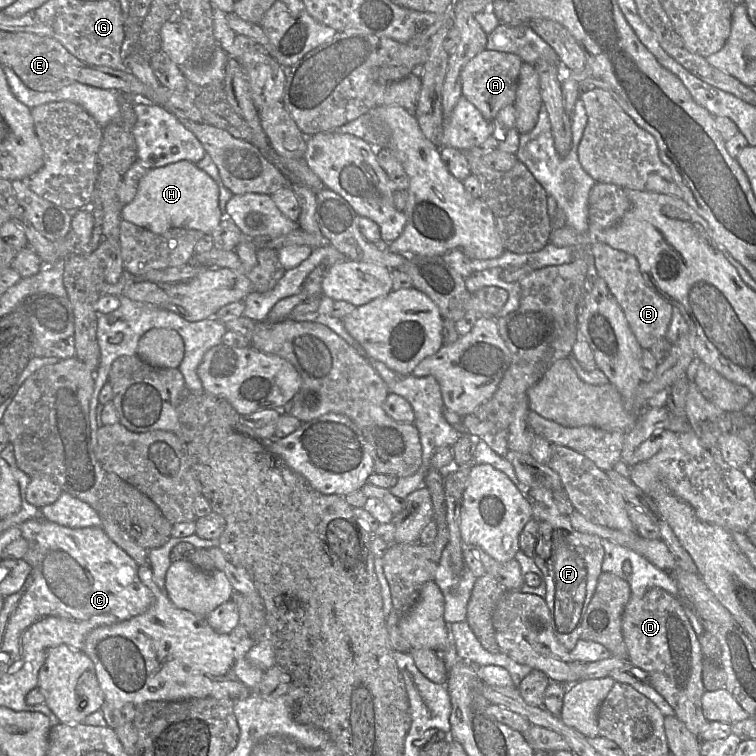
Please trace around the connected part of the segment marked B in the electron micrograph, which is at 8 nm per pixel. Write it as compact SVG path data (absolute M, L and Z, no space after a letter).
M596 242L590 246L596 275L602 278L624 312L628 325L642 349L649 349L666 336L673 305L650 288L641 274L637 259L626 252Z

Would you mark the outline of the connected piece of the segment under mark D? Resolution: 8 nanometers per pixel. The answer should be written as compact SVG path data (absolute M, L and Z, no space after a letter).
M659 587L631 597L622 615L622 633L628 662L647 674L649 685L674 709L675 716L691 733L700 737L709 722L701 703L706 691L702 680L705 657L699 637L686 615L684 603L678 596Z

